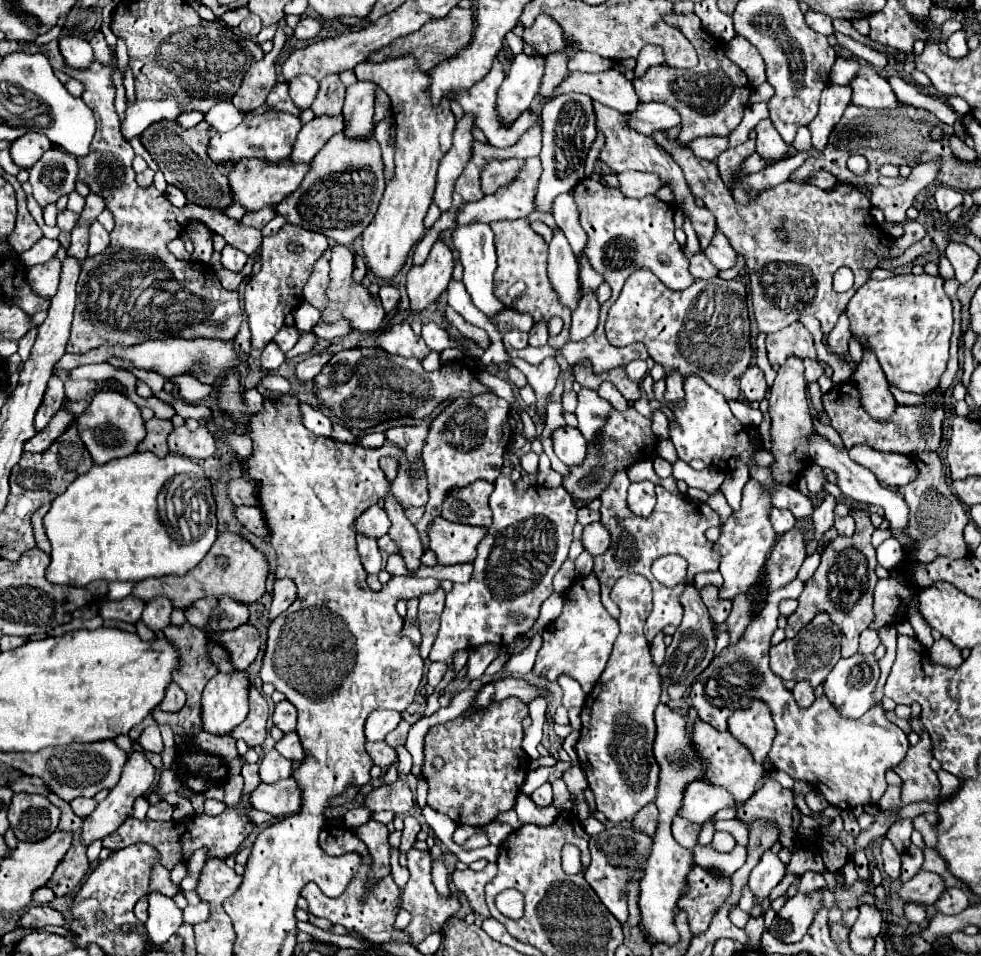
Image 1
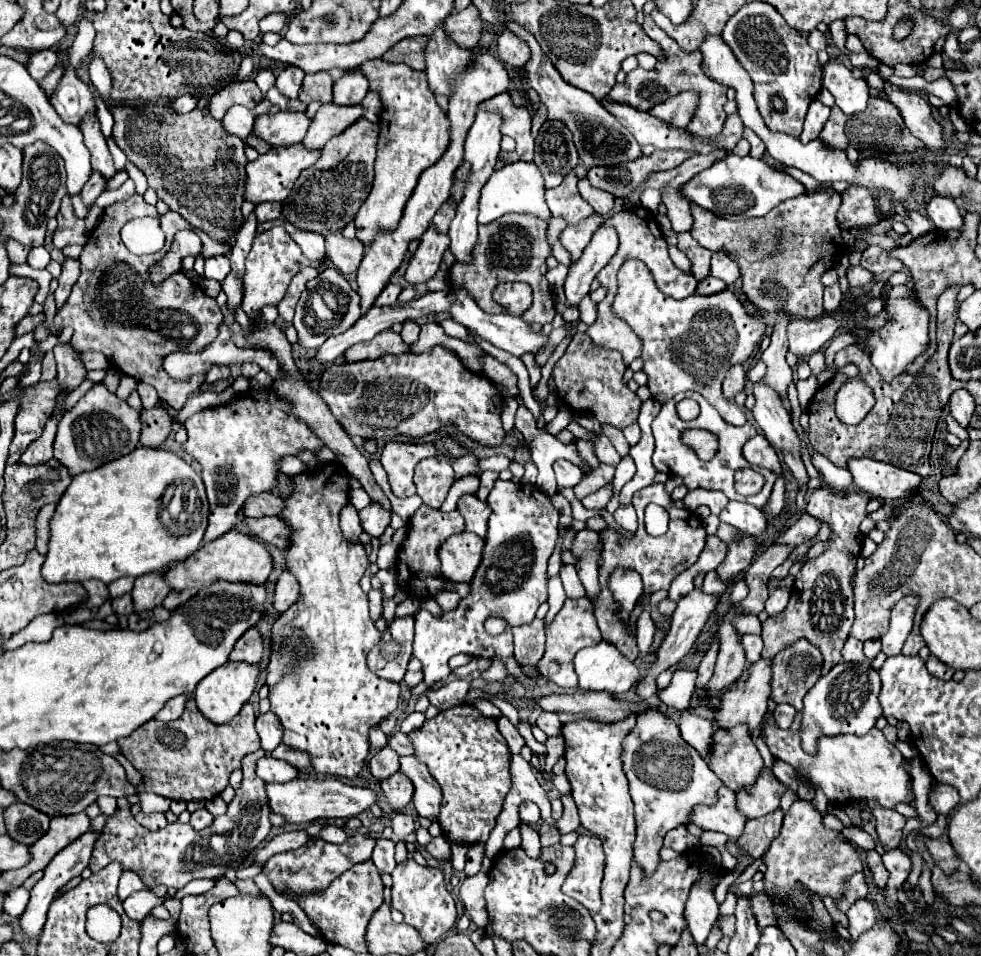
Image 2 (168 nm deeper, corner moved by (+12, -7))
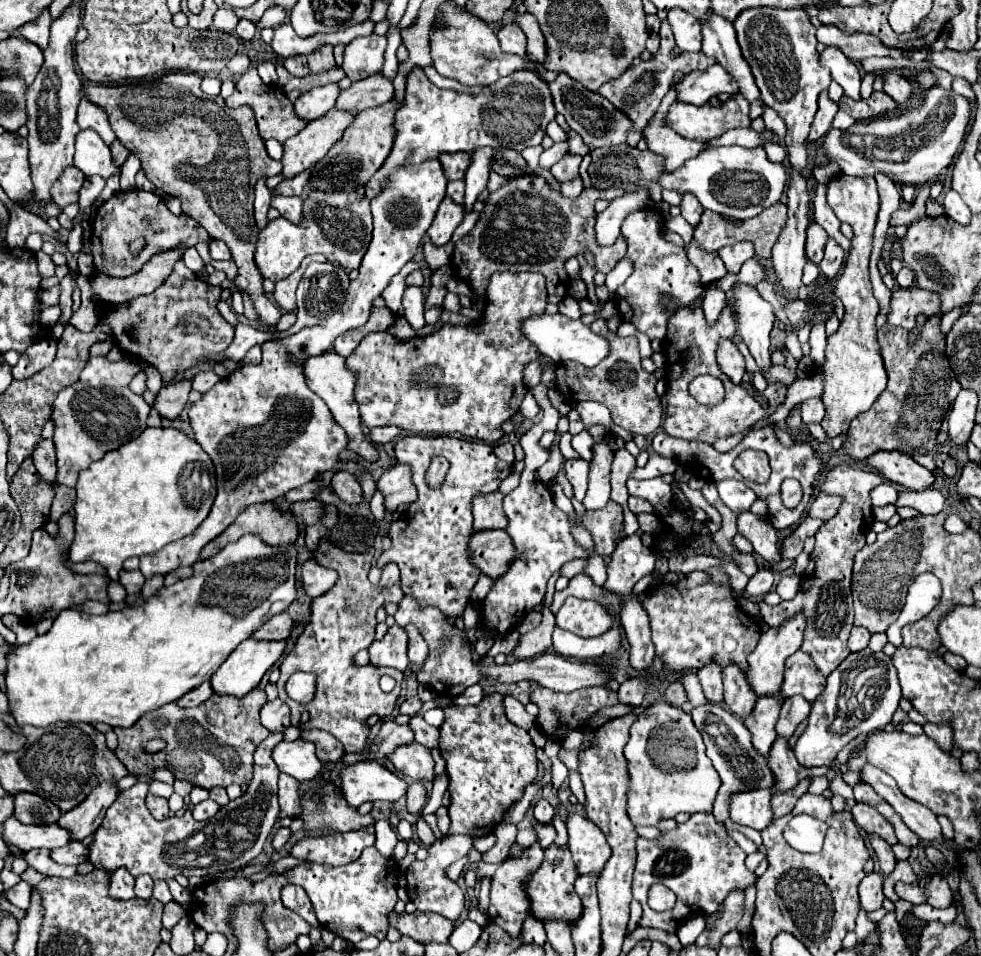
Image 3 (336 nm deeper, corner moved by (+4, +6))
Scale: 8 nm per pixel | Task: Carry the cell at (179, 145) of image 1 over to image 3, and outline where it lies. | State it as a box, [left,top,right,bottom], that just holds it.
[86,72,282,330]

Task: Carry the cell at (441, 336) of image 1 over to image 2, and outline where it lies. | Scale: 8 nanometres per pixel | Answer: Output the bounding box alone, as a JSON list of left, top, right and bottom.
[400,321,420,345]

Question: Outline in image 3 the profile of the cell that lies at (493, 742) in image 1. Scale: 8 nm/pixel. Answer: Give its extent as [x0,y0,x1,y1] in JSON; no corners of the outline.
[438,694,536,838]

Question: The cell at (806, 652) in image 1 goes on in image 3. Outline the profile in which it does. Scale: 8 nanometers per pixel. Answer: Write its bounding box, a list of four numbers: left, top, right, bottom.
[780,650,826,702]

